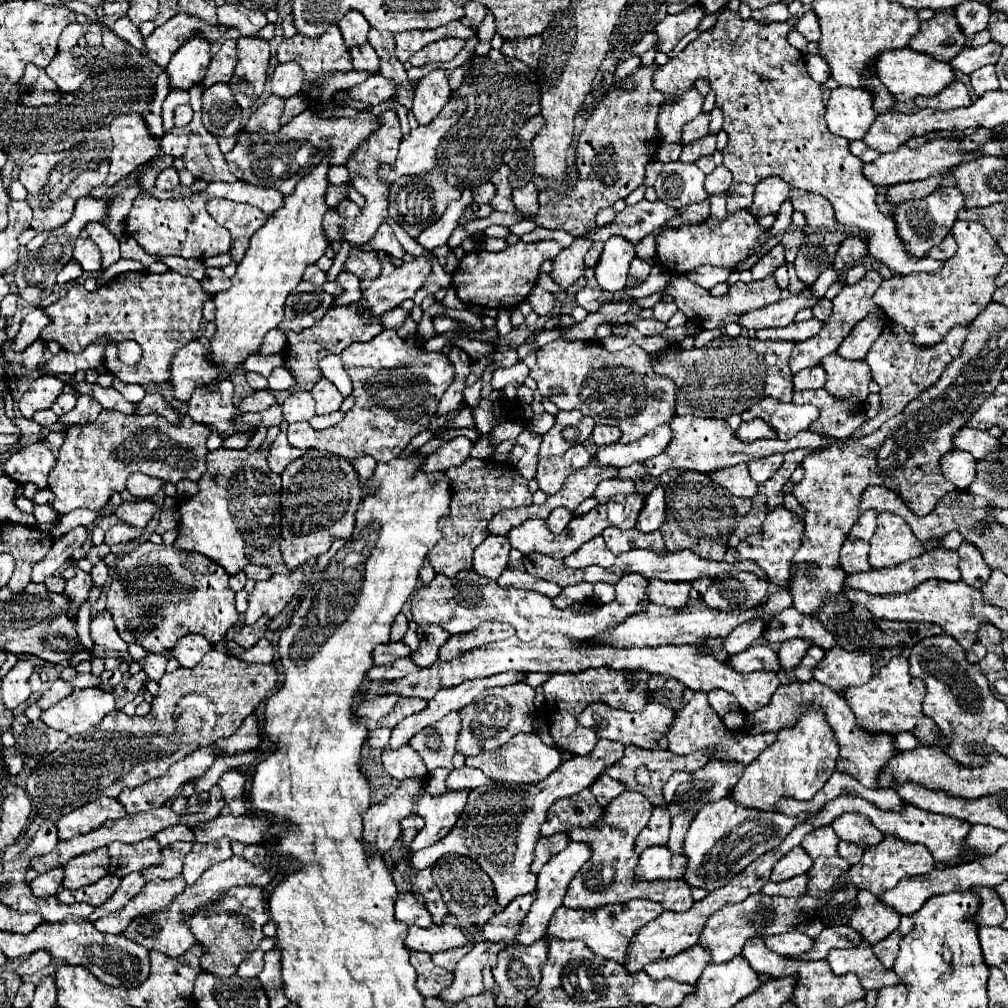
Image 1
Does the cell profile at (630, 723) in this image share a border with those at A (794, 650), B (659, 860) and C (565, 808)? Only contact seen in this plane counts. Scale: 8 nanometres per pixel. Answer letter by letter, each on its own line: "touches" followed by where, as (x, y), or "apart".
A: apart
B: apart
C: apart

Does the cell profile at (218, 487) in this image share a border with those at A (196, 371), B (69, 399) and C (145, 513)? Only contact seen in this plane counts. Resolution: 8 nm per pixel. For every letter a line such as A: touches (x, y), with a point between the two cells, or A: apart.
A: apart
B: apart
C: apart

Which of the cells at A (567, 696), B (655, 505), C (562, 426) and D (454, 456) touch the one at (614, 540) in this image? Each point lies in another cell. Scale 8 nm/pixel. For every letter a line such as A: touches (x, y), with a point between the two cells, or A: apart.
A: apart
B: touches (646, 532)
C: apart
D: apart

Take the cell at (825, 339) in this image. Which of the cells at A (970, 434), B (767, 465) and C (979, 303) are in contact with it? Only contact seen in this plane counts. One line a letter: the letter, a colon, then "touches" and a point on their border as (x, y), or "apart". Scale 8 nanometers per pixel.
A: apart
B: apart
C: touches (874, 293)

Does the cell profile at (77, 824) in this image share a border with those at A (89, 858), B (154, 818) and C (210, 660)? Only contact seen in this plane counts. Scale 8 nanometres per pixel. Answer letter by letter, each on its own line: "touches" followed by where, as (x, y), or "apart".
A: apart
B: touches (93, 828)
C: touches (85, 804)

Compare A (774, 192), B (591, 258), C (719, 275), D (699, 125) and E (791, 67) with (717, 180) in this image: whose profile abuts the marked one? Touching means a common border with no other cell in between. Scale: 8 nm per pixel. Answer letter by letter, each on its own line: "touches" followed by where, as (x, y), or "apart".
A: apart
B: apart
C: apart
D: apart
E: touches (731, 173)

